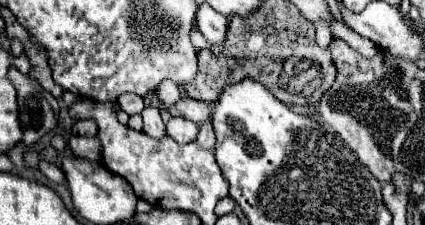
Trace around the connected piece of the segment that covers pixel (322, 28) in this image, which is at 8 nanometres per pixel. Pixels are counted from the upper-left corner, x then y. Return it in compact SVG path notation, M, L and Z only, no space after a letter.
M315 21L313 25L315 25L315 29L317 29L317 33L315 33L317 43L319 43L321 47L327 47L329 41L331 41L331 37L333 37L331 31L329 31L329 25L327 25L325 21Z

